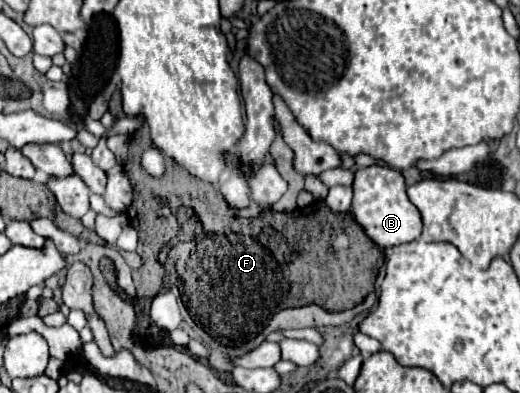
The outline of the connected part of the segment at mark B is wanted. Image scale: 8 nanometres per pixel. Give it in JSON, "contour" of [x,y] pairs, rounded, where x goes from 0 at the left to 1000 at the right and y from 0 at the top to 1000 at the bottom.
{"contour":[[[712,420],[696,425],[681,445],[681,506],[677,506],[677,552],[700,583],[700,593],[715,608],[719,623],[746,634],[758,623],[800,613],[812,593],[812,547],[792,522],[781,496],[781,461],[765,430]]]}

